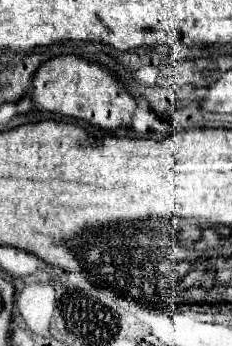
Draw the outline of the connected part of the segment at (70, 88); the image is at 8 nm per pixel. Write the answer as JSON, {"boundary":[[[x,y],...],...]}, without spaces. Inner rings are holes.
{"boundary":[[[57,56],[47,60],[33,74],[31,100],[37,110],[47,110],[71,118],[79,118],[97,126],[101,130],[117,130],[121,126],[129,126],[133,112],[137,108],[137,100],[99,64],[91,64],[77,56]]]}

